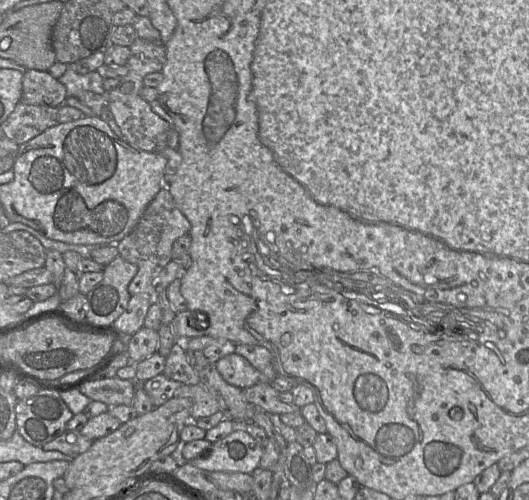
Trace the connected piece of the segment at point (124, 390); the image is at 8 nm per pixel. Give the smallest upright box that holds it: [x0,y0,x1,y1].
[79,376,136,406]

